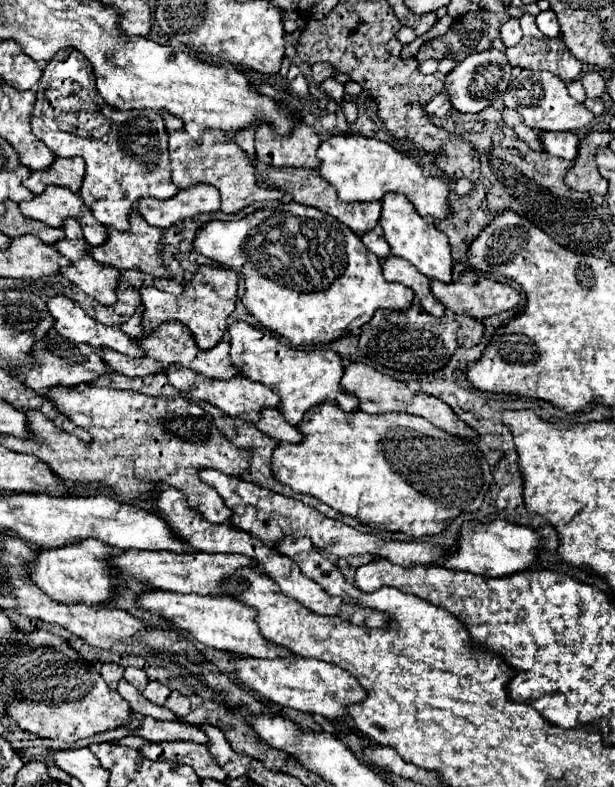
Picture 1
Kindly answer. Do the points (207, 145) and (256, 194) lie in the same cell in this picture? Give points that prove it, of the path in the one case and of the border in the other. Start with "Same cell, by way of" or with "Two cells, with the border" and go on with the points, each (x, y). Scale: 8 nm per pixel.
Same cell, by way of (213, 150), (234, 154)

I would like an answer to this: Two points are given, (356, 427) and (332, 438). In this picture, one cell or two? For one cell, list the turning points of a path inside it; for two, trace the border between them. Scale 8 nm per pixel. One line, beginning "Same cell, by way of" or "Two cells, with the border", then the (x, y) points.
Same cell, by way of (352, 435)

